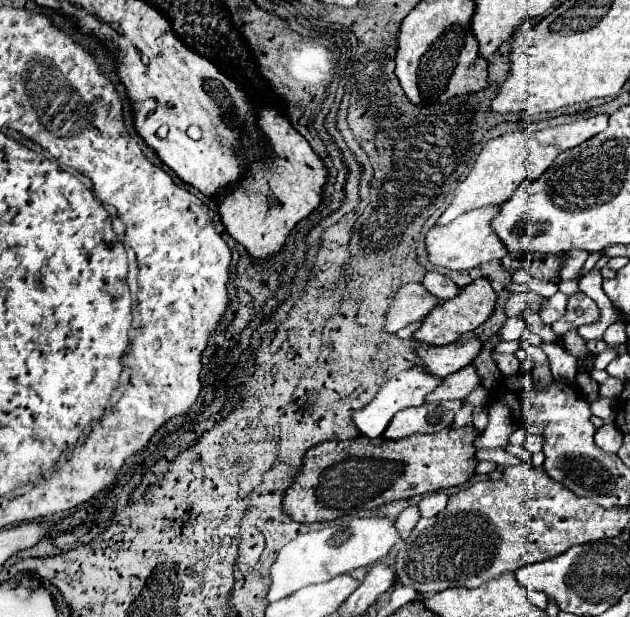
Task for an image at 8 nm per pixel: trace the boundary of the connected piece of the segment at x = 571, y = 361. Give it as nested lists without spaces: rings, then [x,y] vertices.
[[[542,343],[542,350],[551,359],[551,373],[557,381],[575,381],[577,373],[577,361],[573,355],[569,355],[565,349],[555,347],[553,344]]]

